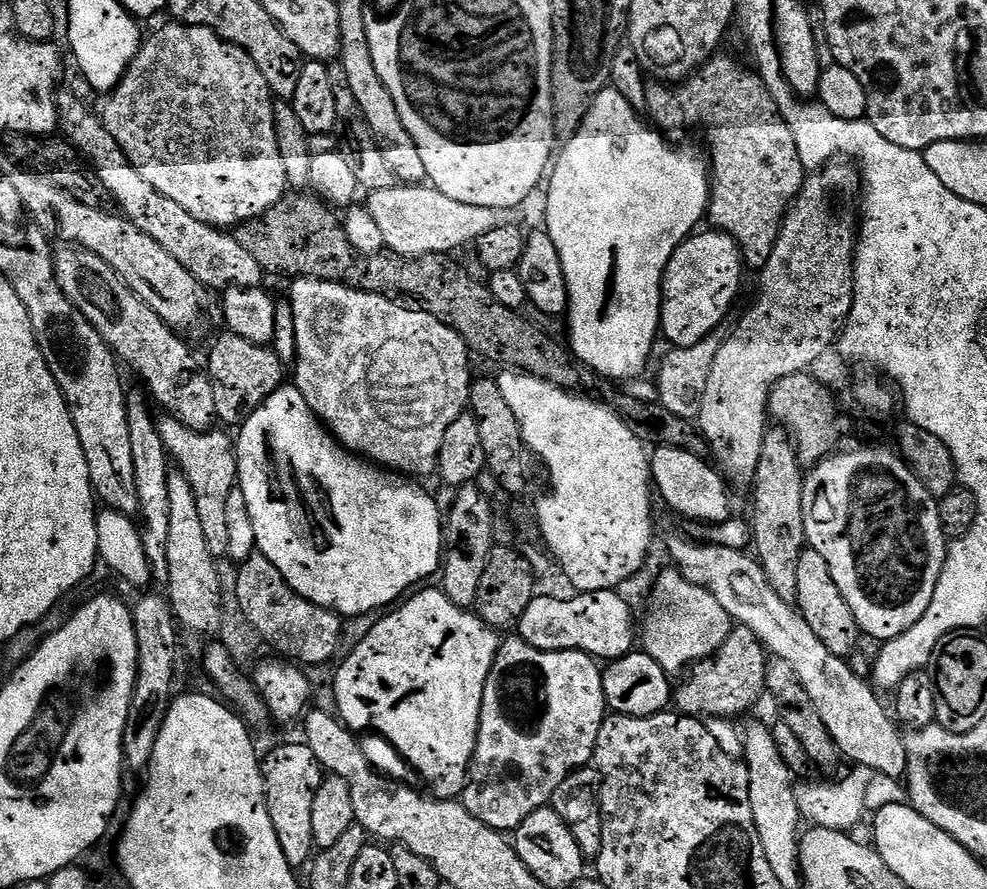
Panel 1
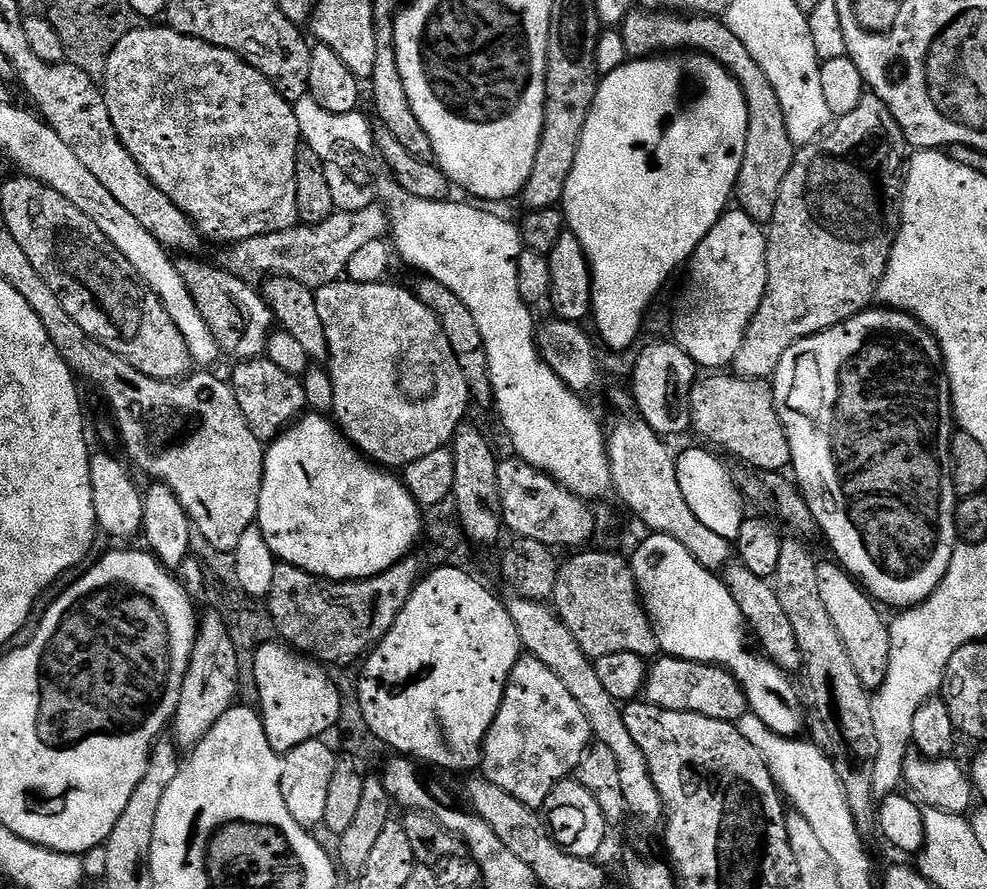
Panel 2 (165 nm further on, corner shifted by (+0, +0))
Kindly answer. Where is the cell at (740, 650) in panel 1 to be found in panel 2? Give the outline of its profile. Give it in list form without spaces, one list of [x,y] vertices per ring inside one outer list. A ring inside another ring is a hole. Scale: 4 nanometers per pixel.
[[[661,655],[648,669],[648,677],[644,679],[642,696],[649,704],[655,708],[661,708],[667,712],[689,712],[690,714],[700,714],[702,718],[714,720],[726,720],[736,722],[740,716],[749,711],[748,700],[744,697],[744,691],[740,684],[733,679],[730,672],[722,668],[717,668],[712,664],[699,664],[693,660],[677,660],[675,656]]]

